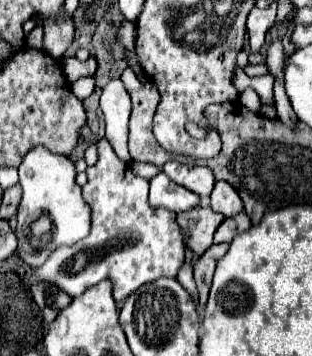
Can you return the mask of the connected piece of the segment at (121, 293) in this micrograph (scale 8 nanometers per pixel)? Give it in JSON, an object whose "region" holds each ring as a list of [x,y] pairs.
{"region":[[[101,137],[97,141],[97,151],[99,159],[93,167],[87,167],[87,177],[89,183],[83,185],[83,199],[87,205],[91,205],[91,233],[71,245],[71,247],[59,247],[51,253],[51,257],[33,271],[35,281],[47,281],[65,291],[69,297],[79,297],[85,289],[97,285],[101,279],[109,277],[113,281],[113,297],[115,301],[123,301],[129,297],[137,287],[151,283],[159,277],[175,277],[183,259],[185,259],[185,245],[183,239],[179,237],[179,225],[175,221],[175,213],[167,211],[155,211],[147,203],[147,193],[149,193],[149,181],[143,177],[137,177],[131,173],[129,165],[123,163],[107,137]]]}

